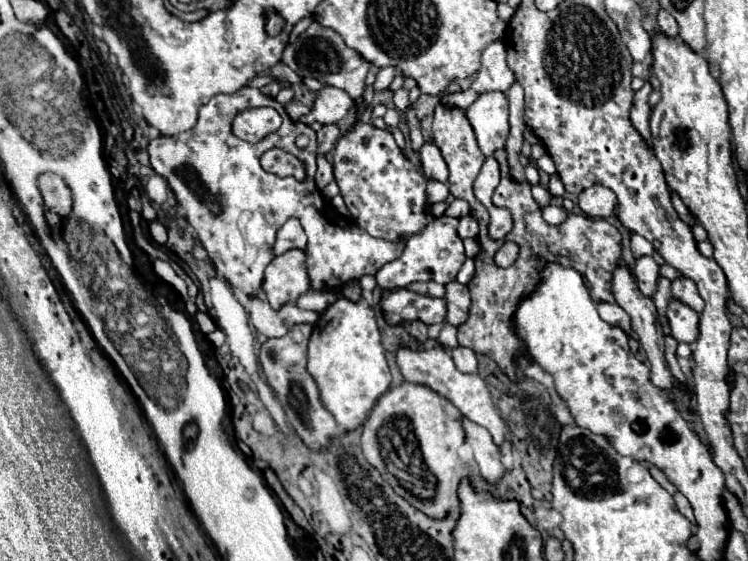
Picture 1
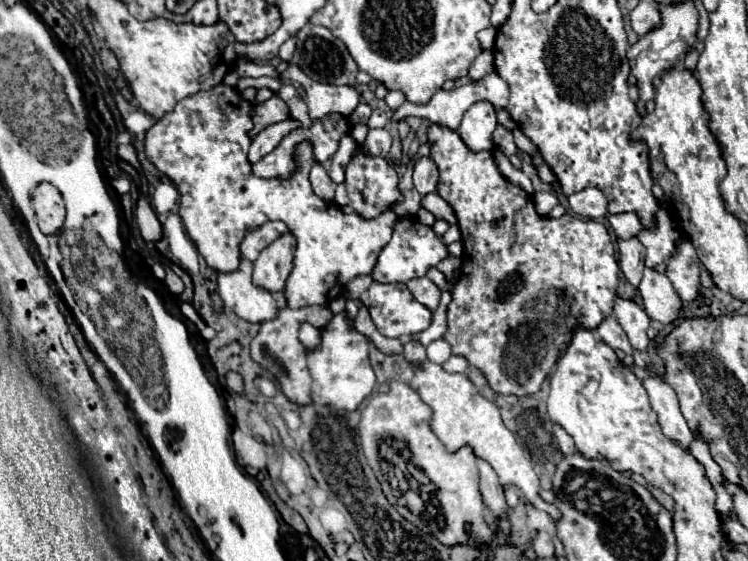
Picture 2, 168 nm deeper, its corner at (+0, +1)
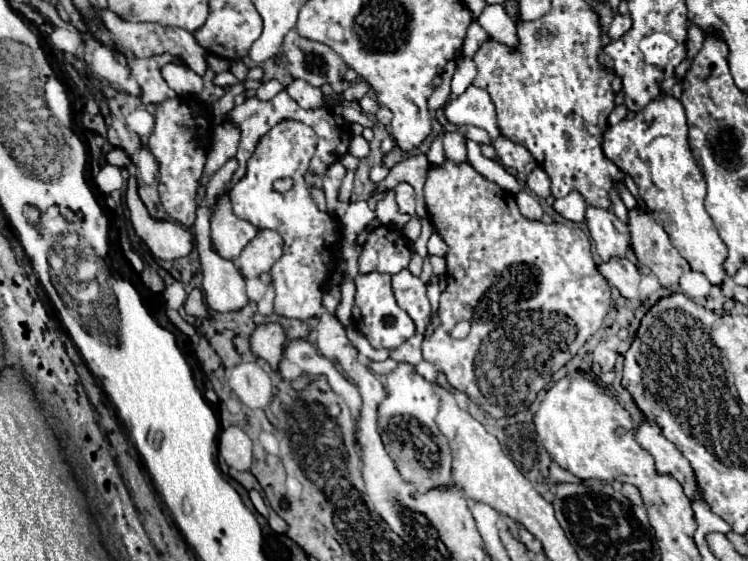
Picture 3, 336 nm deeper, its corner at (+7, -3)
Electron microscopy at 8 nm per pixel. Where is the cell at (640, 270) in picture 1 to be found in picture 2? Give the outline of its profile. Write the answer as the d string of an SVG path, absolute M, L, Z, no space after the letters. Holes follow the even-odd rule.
M629 238L629 240L617 240L619 244L619 266L625 274L625 278L637 286L641 282L643 276L643 268L645 268L645 246L637 240L637 238Z

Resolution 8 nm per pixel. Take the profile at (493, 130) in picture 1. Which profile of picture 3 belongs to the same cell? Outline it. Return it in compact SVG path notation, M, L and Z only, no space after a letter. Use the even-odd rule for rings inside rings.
M460 130L444 134L444 154L454 162L466 160L466 136Z

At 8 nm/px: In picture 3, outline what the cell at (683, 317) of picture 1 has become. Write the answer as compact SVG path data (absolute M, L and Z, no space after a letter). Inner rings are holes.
M610 260L598 266L598 270L602 272L602 276L612 282L620 294L636 304L644 304L648 302L646 298L640 296L638 286L640 286L640 272L636 268L636 264L632 264L630 260Z

